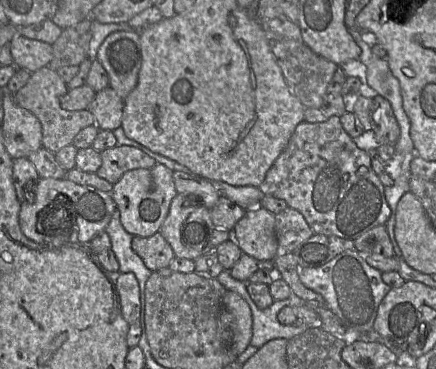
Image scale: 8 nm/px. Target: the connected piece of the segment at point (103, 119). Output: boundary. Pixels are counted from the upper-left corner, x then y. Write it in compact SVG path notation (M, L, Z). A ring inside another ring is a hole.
M108 86L97 92L88 110L95 117L95 125L101 130L115 130L121 127L124 99Z

